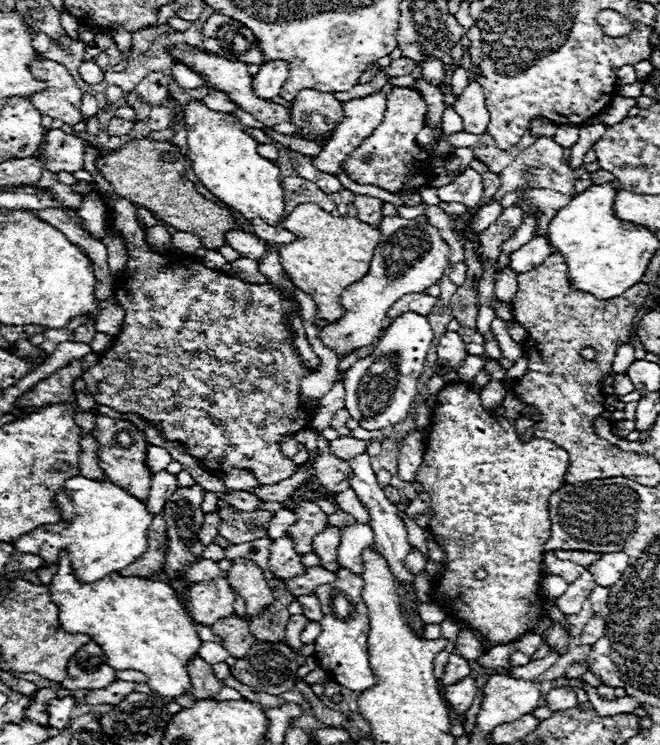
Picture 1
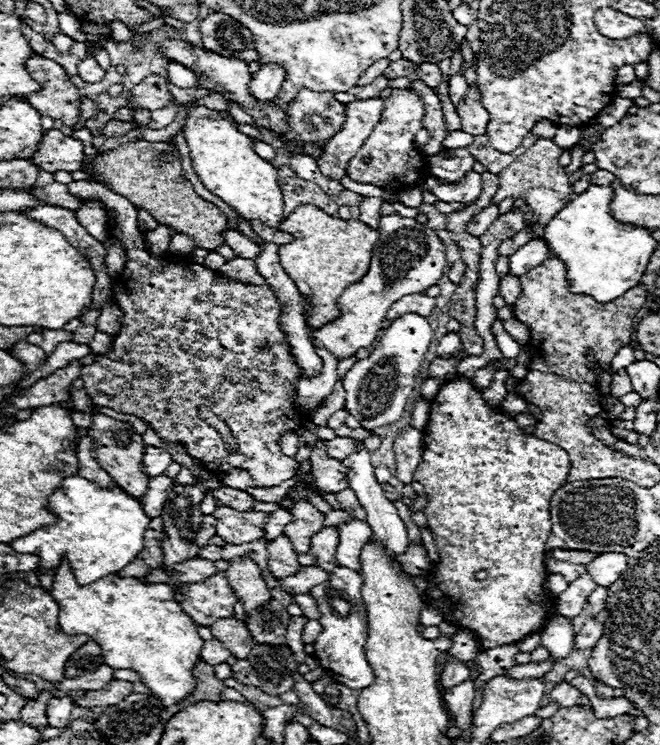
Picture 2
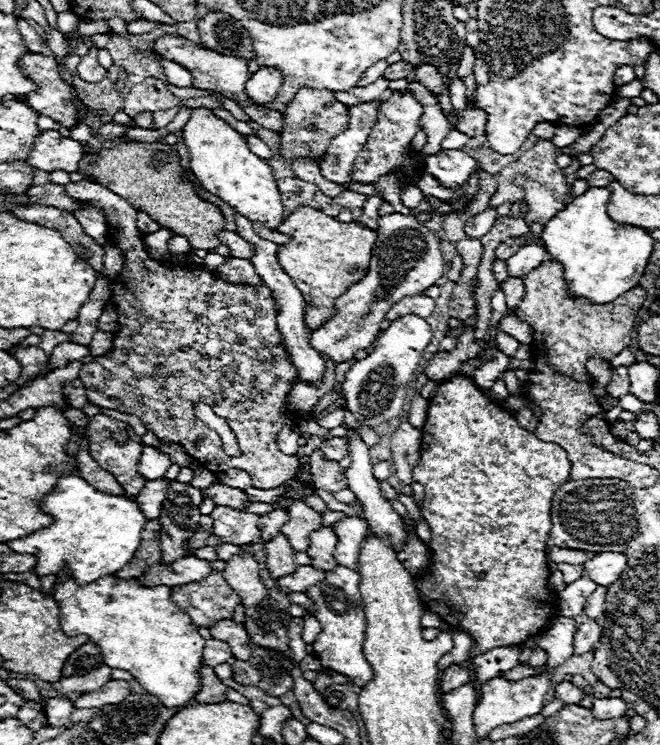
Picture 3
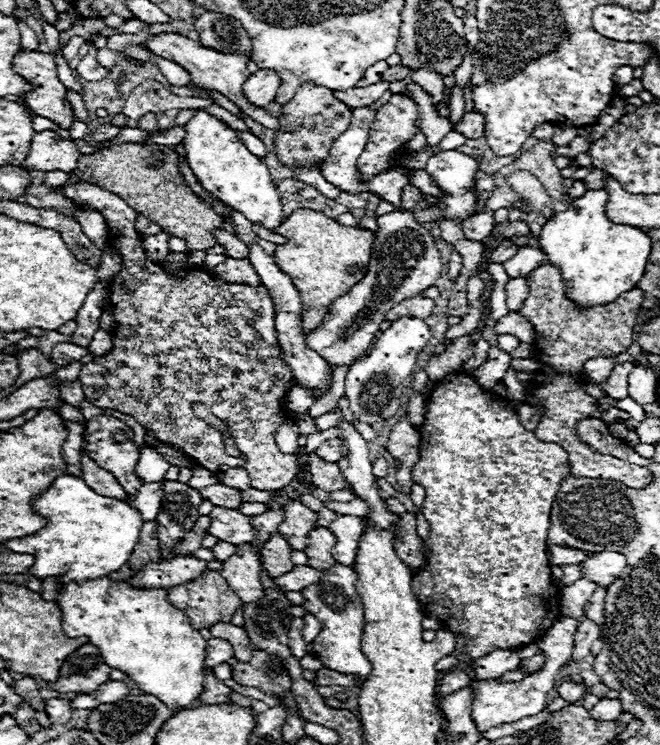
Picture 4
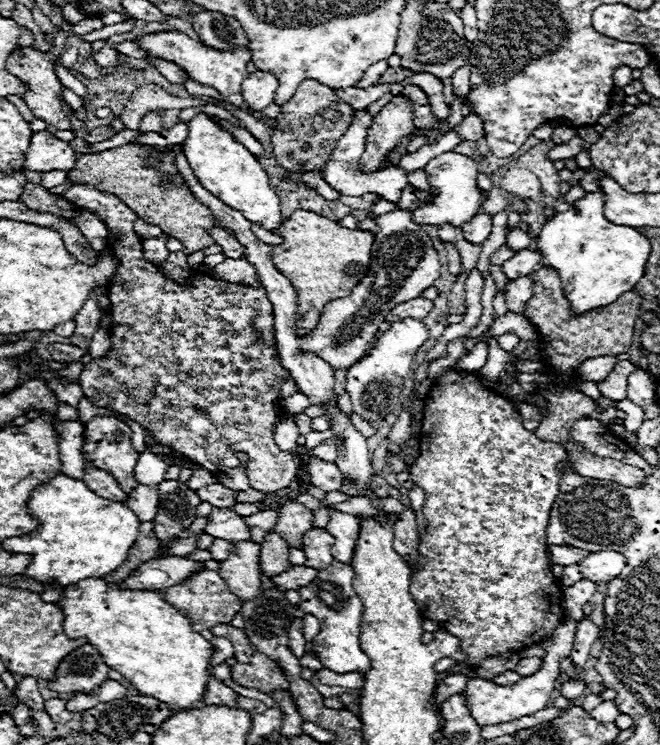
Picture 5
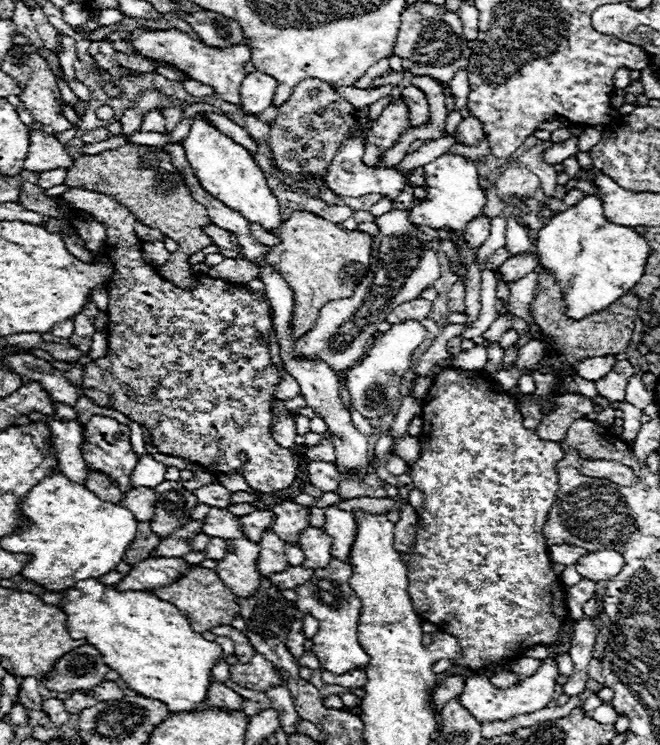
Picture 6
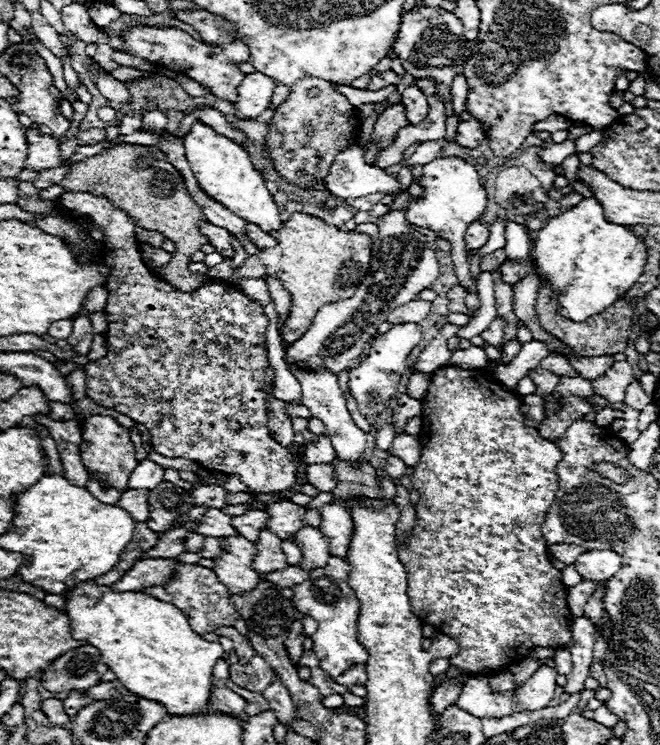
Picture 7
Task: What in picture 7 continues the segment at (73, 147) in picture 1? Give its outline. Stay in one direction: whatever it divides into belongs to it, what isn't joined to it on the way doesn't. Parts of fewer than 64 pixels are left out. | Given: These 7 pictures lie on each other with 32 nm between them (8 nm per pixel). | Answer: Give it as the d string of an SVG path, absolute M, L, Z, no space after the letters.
M26 128L28 132L28 156L24 168L40 172L54 166L60 166L64 158L60 156L60 148L52 136L42 134L36 128Z

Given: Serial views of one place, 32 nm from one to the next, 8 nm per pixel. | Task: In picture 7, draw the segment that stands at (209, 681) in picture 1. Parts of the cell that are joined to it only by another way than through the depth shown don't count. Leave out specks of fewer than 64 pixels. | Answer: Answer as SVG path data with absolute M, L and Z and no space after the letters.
M212 688L212 700L210 700L210 710L212 712L220 712L220 714L230 714L230 716L238 716L244 722L248 722L248 714L246 710L246 700L242 696L238 696L236 692L228 690L228 688Z

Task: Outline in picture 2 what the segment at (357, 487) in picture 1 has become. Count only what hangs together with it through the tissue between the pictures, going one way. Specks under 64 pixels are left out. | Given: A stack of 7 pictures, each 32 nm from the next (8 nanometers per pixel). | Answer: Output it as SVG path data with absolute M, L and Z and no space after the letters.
M358 446L356 452L352 452L348 458L342 460L342 464L348 468L348 486L354 490L354 494L358 496L358 502L362 504L362 508L366 510L366 522L374 532L374 540L382 542L388 552L392 552L394 558L398 558L400 554L406 552L408 548L408 534L406 534L406 526L400 520L400 516L396 514L394 504L384 496L378 480L374 478L374 466L370 464L370 454L366 450L366 446Z

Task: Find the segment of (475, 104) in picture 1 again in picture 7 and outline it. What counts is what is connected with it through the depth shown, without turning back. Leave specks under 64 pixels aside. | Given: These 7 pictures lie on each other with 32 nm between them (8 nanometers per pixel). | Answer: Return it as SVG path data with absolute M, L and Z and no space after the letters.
M466 120L466 122L460 122L460 124L458 124L456 144L464 146L464 148L478 148L484 138L486 138L486 136L484 136L478 120Z

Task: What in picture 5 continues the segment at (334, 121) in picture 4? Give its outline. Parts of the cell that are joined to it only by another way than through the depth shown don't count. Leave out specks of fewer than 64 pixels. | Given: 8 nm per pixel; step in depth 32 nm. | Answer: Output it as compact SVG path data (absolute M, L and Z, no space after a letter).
M304 80L304 84L298 84L292 100L280 106L280 114L276 116L276 126L272 128L272 152L276 162L292 174L312 170L322 174L334 146L352 122L352 112L354 108L340 100L332 88L318 80Z

